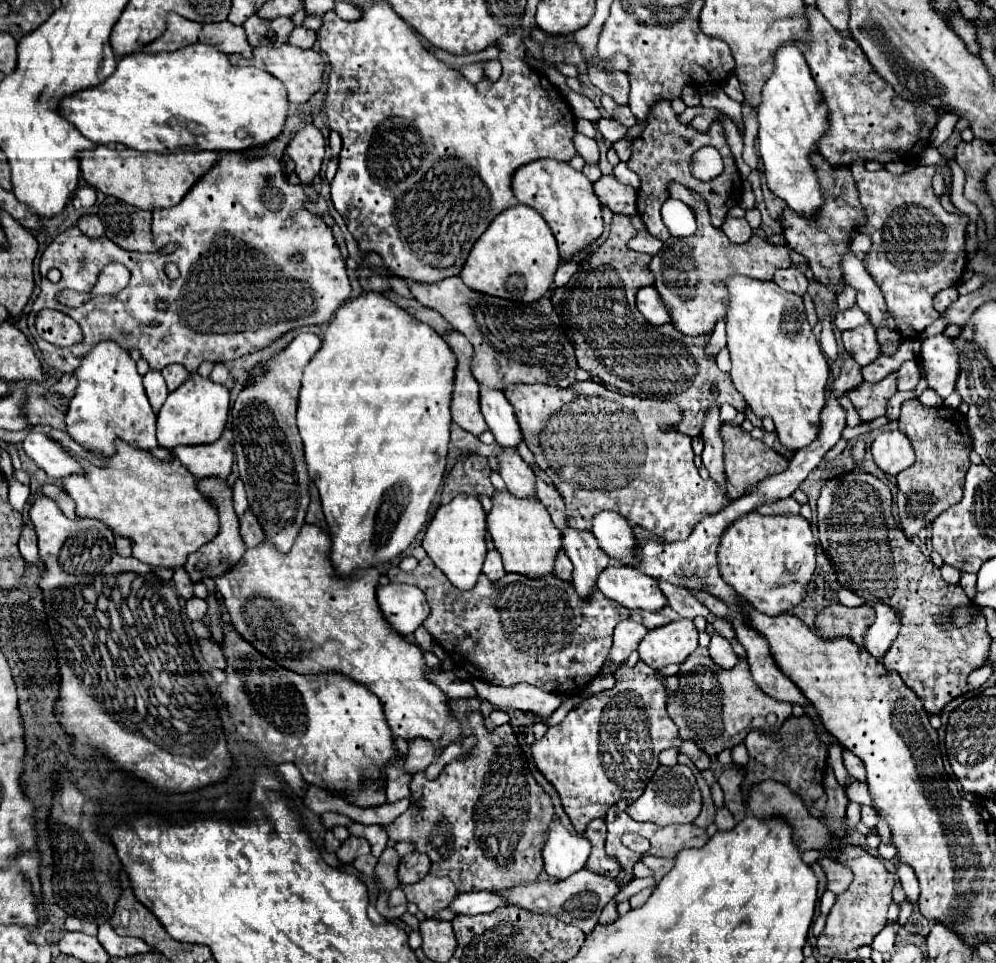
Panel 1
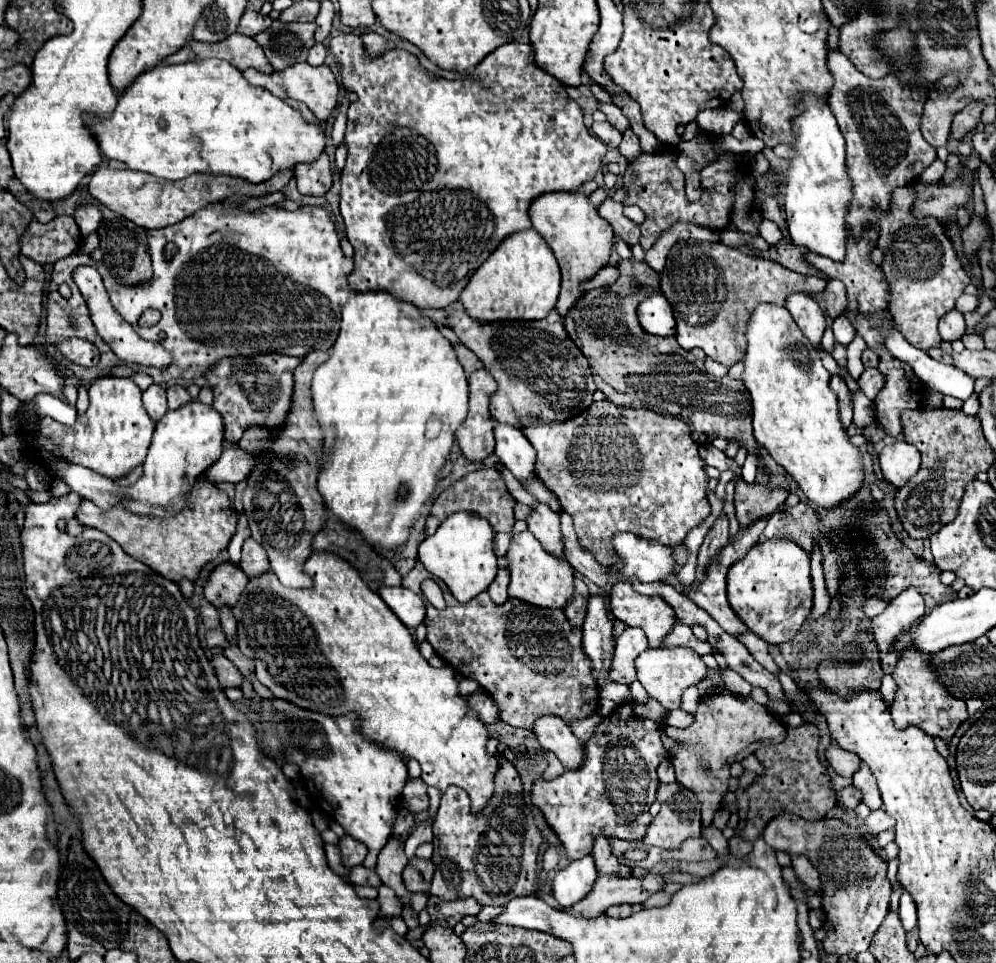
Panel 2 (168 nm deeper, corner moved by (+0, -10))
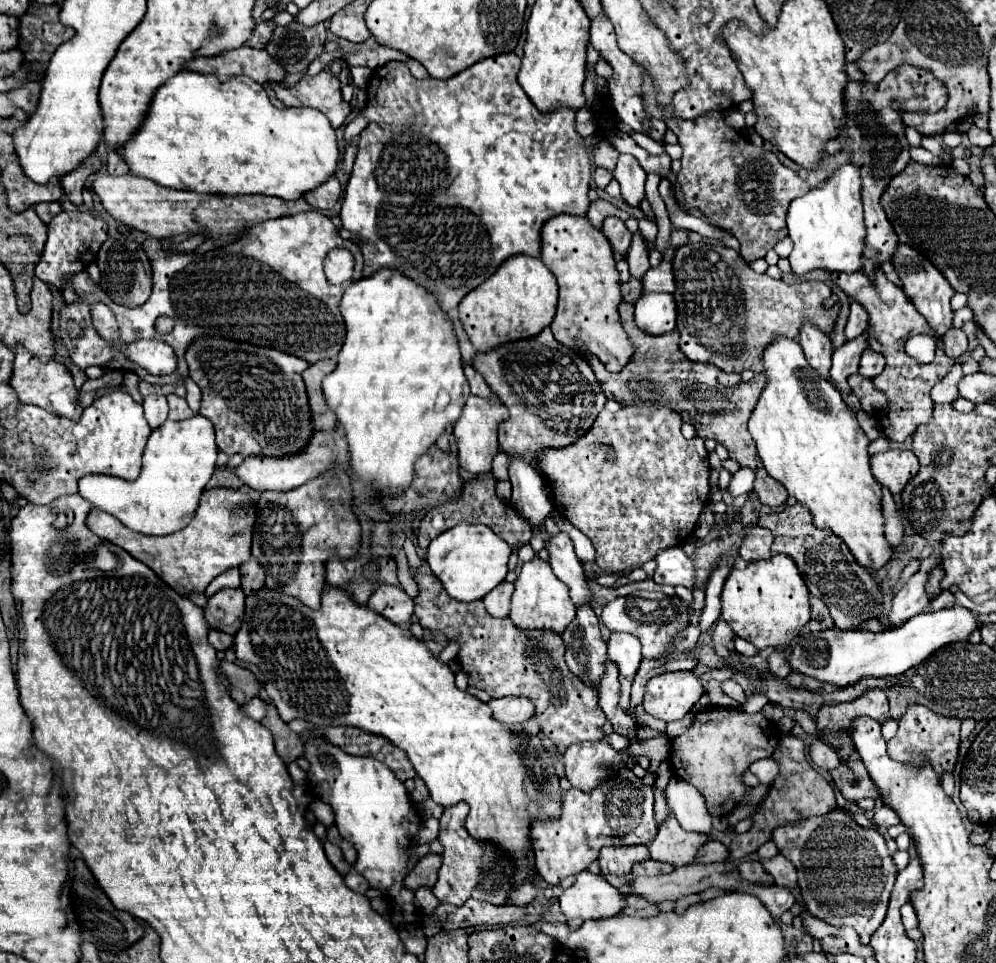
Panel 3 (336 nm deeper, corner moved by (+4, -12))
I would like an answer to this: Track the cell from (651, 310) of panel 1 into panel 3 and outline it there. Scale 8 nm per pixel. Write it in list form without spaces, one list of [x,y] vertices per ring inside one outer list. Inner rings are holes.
[[[644,293],[636,303],[636,325],[650,335],[662,335],[676,327],[676,301],[670,293]]]

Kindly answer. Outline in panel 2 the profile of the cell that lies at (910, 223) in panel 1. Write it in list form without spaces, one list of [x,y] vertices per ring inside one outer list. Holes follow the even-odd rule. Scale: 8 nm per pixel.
[[[910,185],[896,187],[888,209],[874,209],[874,213],[880,223],[876,229],[880,233],[878,249],[884,253],[882,273],[888,281],[888,313],[910,345],[928,349],[940,345],[938,321],[954,307],[964,287],[970,285],[970,277],[964,273],[942,223],[936,217],[916,217],[914,201],[916,193]]]

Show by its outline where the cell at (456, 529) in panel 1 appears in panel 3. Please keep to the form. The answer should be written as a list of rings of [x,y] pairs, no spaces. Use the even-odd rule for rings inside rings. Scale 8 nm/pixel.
[[[458,525],[452,527],[448,533],[438,535],[428,547],[428,565],[432,573],[442,581],[448,595],[456,601],[476,601],[490,593],[496,583],[504,581],[508,573],[508,559],[510,559],[510,545],[504,543],[494,531],[482,525]]]

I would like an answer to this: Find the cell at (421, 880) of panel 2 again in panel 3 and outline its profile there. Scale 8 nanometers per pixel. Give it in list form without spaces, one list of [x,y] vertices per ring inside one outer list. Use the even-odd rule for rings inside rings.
[[[430,853],[426,857],[422,857],[416,867],[408,873],[408,877],[404,879],[404,885],[412,891],[420,889],[420,887],[434,887],[436,879],[438,879],[438,869],[442,865],[442,857],[436,853]]]

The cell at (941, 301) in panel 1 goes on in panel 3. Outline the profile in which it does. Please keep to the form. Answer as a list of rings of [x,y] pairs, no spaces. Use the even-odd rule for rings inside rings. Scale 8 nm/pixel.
[[[950,329],[944,337],[944,351],[950,359],[960,359],[968,351],[968,339],[962,329]]]

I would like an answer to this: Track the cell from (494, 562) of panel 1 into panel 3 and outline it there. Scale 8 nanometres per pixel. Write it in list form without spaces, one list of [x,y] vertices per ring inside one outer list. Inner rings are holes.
[[[502,581],[498,587],[494,587],[482,601],[486,611],[492,617],[508,617],[510,615],[510,597],[512,597],[514,585],[508,581]]]

